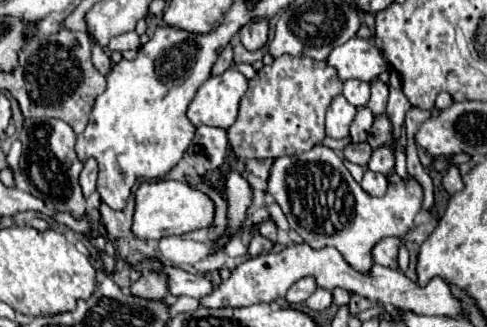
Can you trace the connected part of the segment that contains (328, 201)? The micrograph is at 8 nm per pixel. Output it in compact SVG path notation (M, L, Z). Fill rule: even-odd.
M316 144L312 150L300 154L300 156L286 156L278 158L272 166L270 178L268 178L268 192L274 196L274 200L280 204L282 212L288 218L288 224L292 230L296 230L306 244L312 248L324 248L334 246L344 260L358 272L370 272L374 260L372 260L372 248L386 236L404 236L410 228L414 228L414 218L422 210L422 186L418 180L408 176L406 180L400 178L396 172L388 178L388 190L384 196L376 198L362 190L362 186L352 178L352 174L346 170L342 160L336 156L334 150Z

